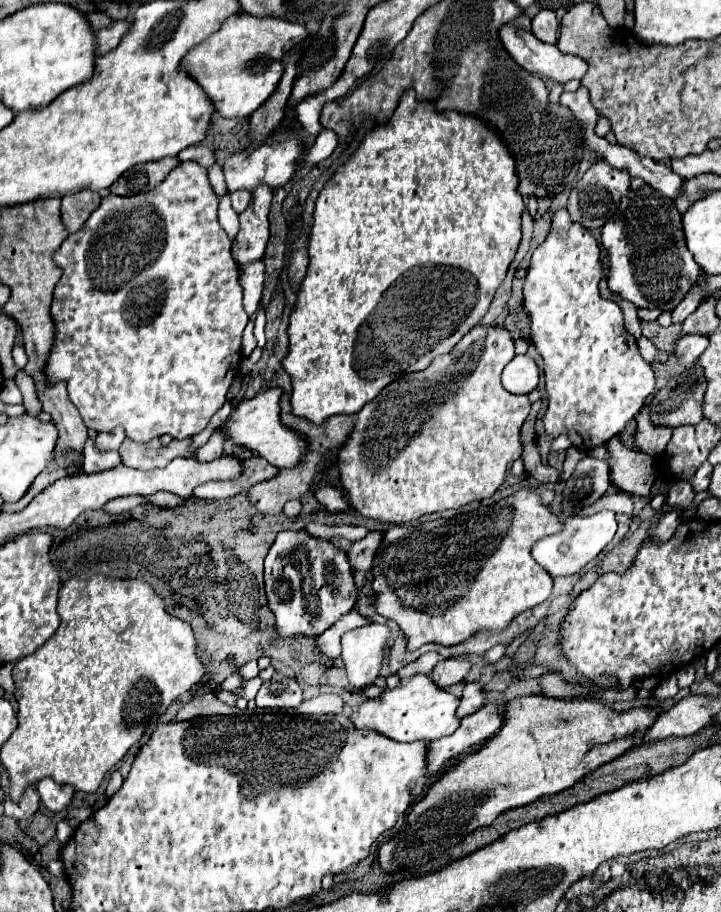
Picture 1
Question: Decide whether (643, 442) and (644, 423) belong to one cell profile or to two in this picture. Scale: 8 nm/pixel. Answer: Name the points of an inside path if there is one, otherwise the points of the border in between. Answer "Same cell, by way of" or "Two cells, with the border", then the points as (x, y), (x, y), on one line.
Same cell, by way of (646, 439)

